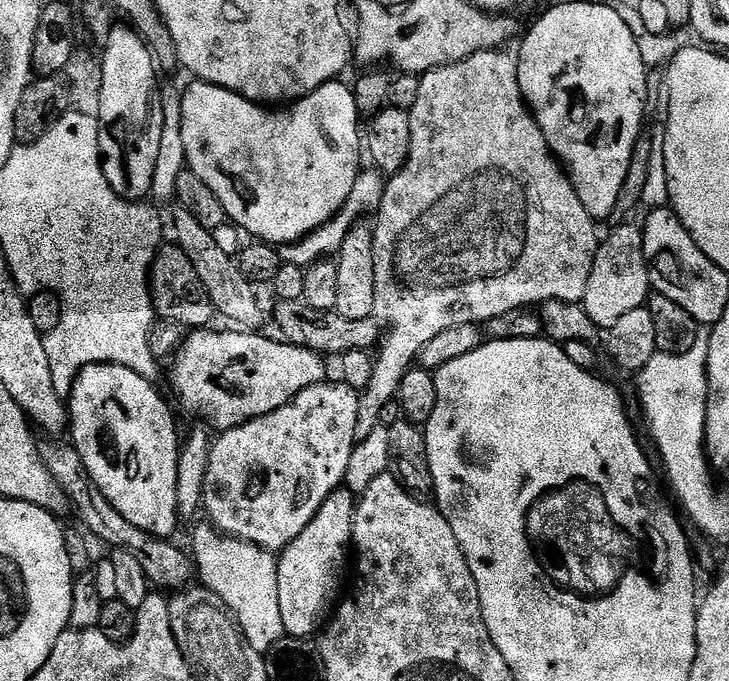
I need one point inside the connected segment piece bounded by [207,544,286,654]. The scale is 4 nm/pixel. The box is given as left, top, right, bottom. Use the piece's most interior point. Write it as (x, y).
(249, 588)

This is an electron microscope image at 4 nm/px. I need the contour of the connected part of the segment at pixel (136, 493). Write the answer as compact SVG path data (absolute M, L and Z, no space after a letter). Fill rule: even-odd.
M91 364L77 374L66 403L70 443L82 458L94 486L102 490L110 506L114 506L114 510L118 510L126 522L134 522L138 530L168 538L173 535L171 532L175 530L178 521L176 483L182 436L176 433L176 420L156 387L153 381L142 378L142 374L134 374L134 370L126 366Z

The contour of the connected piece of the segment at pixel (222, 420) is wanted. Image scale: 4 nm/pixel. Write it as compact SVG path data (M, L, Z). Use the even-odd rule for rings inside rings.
M192 330L185 335L188 337L172 364L172 388L176 391L181 406L196 416L204 415L203 423L213 424L217 433L229 432L248 420L257 420L260 416L270 414L289 404L302 390L325 383L324 360L310 349L298 348L280 338L271 340L252 330L212 331Z

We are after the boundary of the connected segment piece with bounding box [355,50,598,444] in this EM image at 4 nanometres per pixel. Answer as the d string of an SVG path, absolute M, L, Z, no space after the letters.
M493 50L490 52L479 52L470 58L466 58L457 64L447 64L441 68L434 68L431 72L423 73L419 77L420 85L416 88L416 101L408 112L410 118L410 150L406 162L391 177L389 184L383 185L384 196L436 196L396 238L392 240L392 248L388 254L380 254L378 240L372 240L374 250L374 312L373 317L378 319L379 325L383 326L374 356L374 366L370 384L364 391L361 391L358 418L355 419L355 440L358 444L364 443L372 430L381 423L380 418L386 404L399 395L401 380L417 361L423 347L432 342L444 330L458 325L487 323L490 318L501 317L502 314L521 311L533 306L539 306L546 300L566 300L571 304L579 304L586 294L586 282L590 282L590 270L594 266L594 258L598 247L598 236L596 240L596 228L594 218L588 213L588 208L580 201L575 190L570 190L572 181L565 176L556 176L554 186L550 192L540 192L542 210L546 210L548 226L546 228L530 228L530 198L526 192L526 186L522 180L518 180L514 174L506 172L506 168L500 166L486 166L484 164L549 164L554 157L552 149L549 148L542 130L538 126L532 109L524 102L524 96L520 92L520 83L516 77L516 60L507 56L507 51Z

